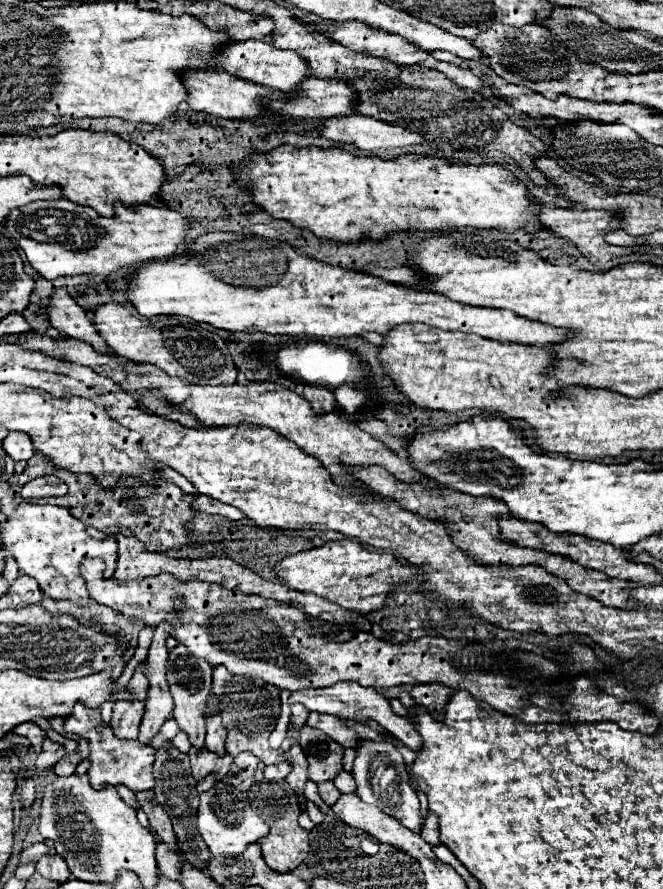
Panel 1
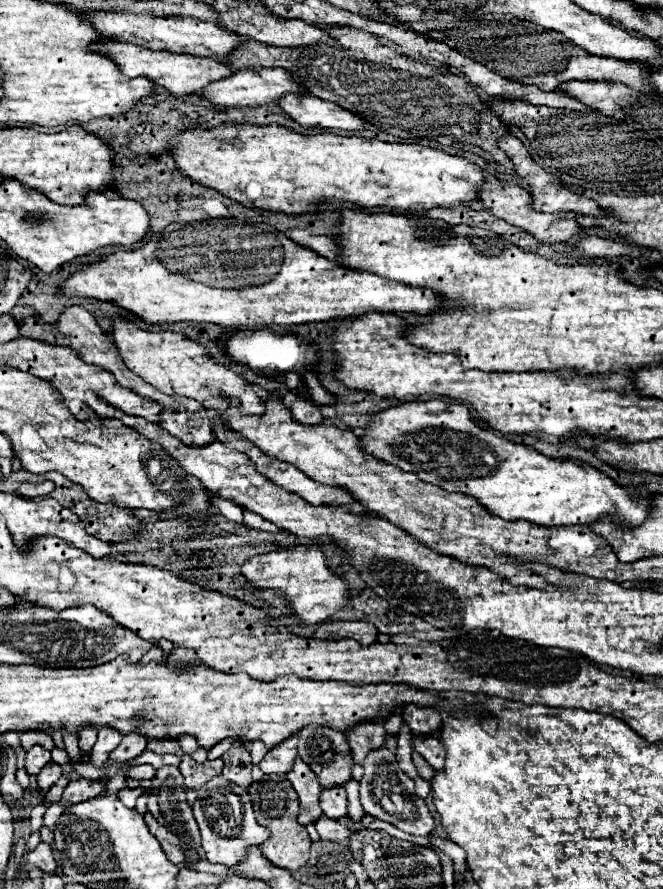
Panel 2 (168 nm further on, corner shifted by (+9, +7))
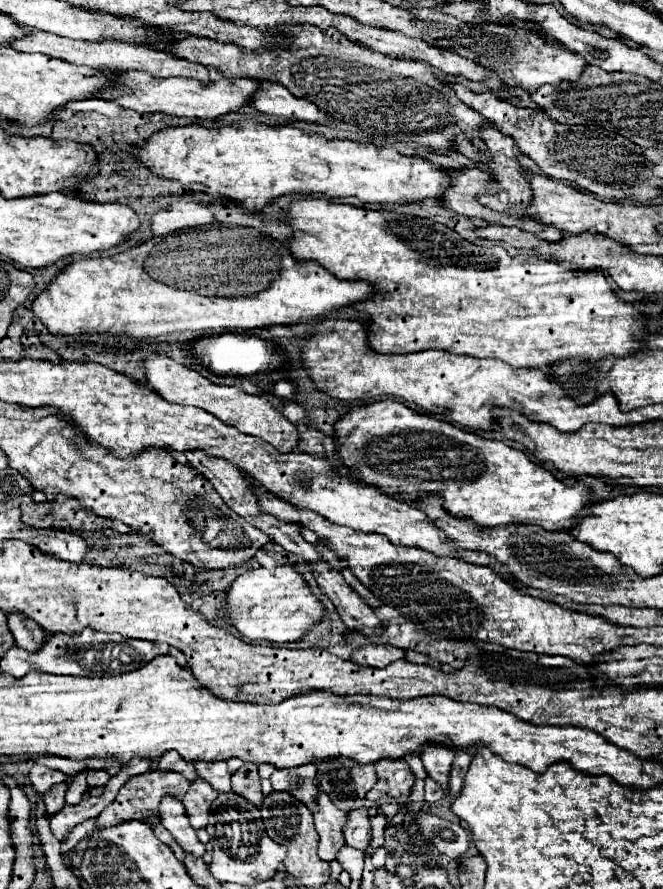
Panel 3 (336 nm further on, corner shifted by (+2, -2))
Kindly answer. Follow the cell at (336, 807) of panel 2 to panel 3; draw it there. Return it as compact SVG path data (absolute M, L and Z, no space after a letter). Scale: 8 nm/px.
M366 808L355 809L349 813L349 821L345 825L345 843L353 849L365 851L371 843L371 819Z

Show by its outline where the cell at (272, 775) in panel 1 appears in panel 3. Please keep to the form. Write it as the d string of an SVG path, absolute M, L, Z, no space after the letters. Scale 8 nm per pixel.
M303 765L279 771L271 777L271 783L275 791L289 791L297 801L301 801L309 809L315 807L315 797L319 797L321 793L315 765Z

